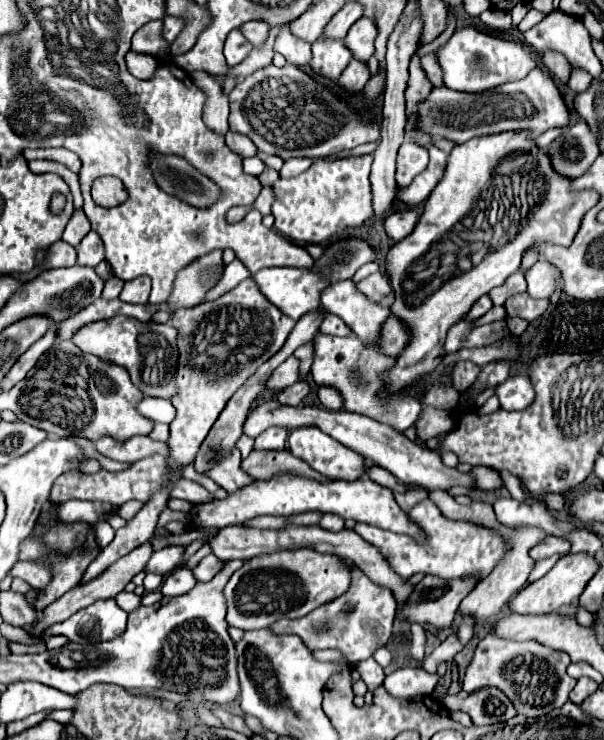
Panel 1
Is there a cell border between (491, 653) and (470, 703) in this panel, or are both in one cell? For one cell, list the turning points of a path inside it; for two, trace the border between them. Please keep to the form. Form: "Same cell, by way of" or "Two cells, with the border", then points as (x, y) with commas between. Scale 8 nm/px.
Two cells, with the border (463, 689), (469, 693), (489, 687), (501, 690), (501, 693), (507, 695), (510, 702), (514, 705), (517, 715)

